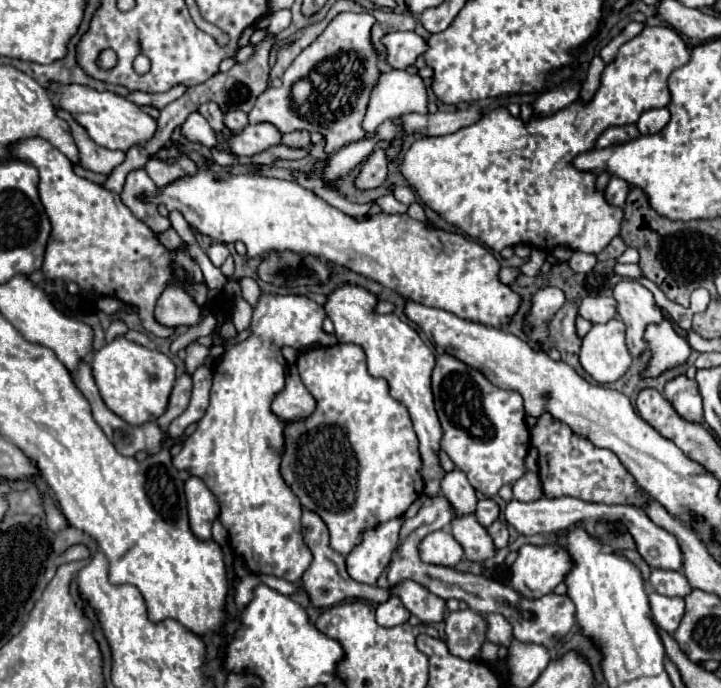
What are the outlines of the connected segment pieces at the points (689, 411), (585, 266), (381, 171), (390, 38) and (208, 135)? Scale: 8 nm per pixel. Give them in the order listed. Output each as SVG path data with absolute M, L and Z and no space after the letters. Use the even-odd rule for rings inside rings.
M686 375L670 379L664 387L664 397L672 403L672 407L682 419L690 423L702 421L702 397L694 379L688 379Z
M574 251L568 265L576 271L576 273L588 273L592 271L592 267L596 265L596 255L586 255L580 251Z
M376 147L370 157L364 159L360 173L354 179L356 189L366 191L366 189L376 189L380 187L388 177L388 163L386 163L386 155L382 147Z
M414 31L390 33L384 37L384 45L388 49L388 61L394 69L412 67L416 57L428 49L428 43Z
M196 113L196 115L190 115L184 125L182 125L182 133L190 139L190 141L198 141L206 147L216 147L216 137L212 135L212 129L208 127L206 119Z

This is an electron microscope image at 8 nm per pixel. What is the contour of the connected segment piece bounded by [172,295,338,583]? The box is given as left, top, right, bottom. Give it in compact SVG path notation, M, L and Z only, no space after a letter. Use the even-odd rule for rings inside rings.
M262 295L252 315L252 325L250 325L252 337L224 351L220 363L214 367L210 405L204 417L198 421L196 431L186 439L182 451L172 459L176 469L196 473L200 479L206 481L208 489L218 497L220 523L228 531L234 551L244 559L246 567L254 575L274 575L290 583L302 579L304 571L312 563L312 551L304 543L302 531L300 531L300 515L302 515L300 499L292 493L292 489L280 475L280 459L282 459L280 455L284 451L286 421L276 417L270 405L272 405L272 399L284 389L284 381L286 381L286 365L280 353L284 345L314 343L314 345L330 347L338 343L334 335L322 329L324 319L326 319L324 307L310 301L308 297Z

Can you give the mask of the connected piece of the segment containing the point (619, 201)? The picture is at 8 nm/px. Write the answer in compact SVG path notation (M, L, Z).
M612 177L608 187L606 187L606 199L612 203L612 205L624 205L626 197L628 197L628 191L630 191L630 185L620 179L620 177Z

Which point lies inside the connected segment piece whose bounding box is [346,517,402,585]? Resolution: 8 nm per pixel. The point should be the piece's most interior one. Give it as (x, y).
(365, 564)

